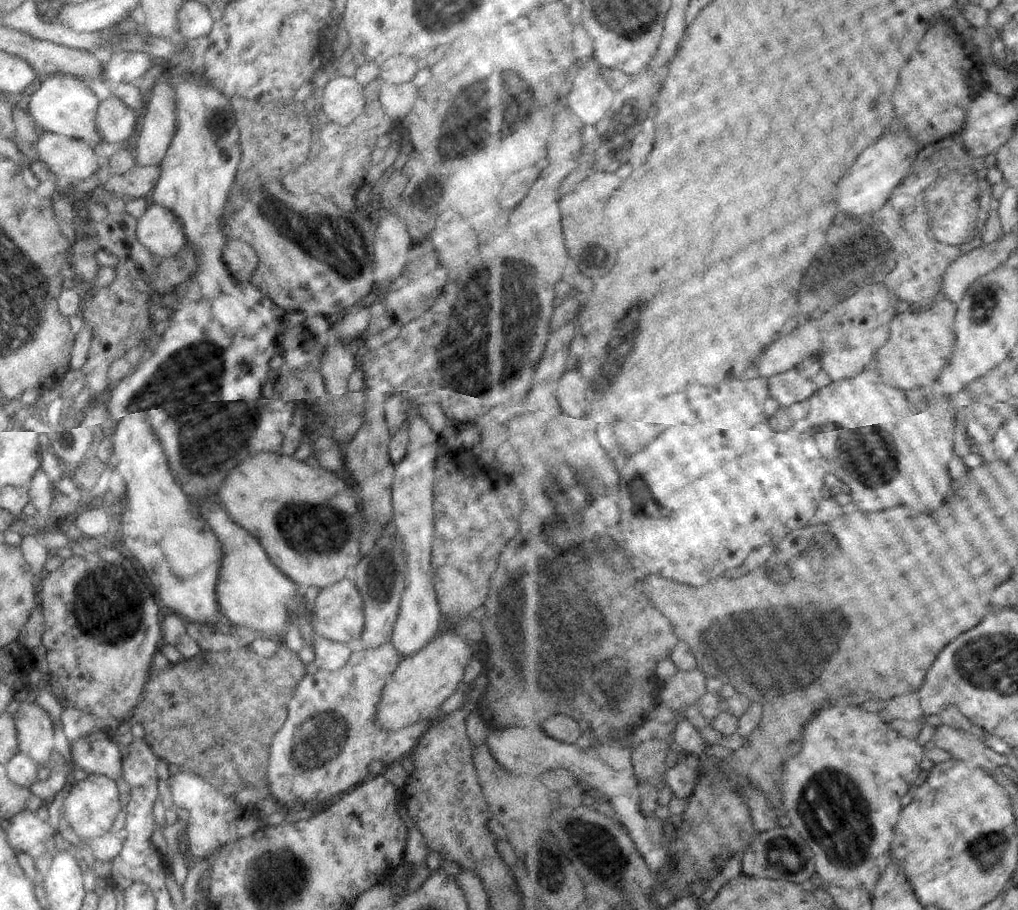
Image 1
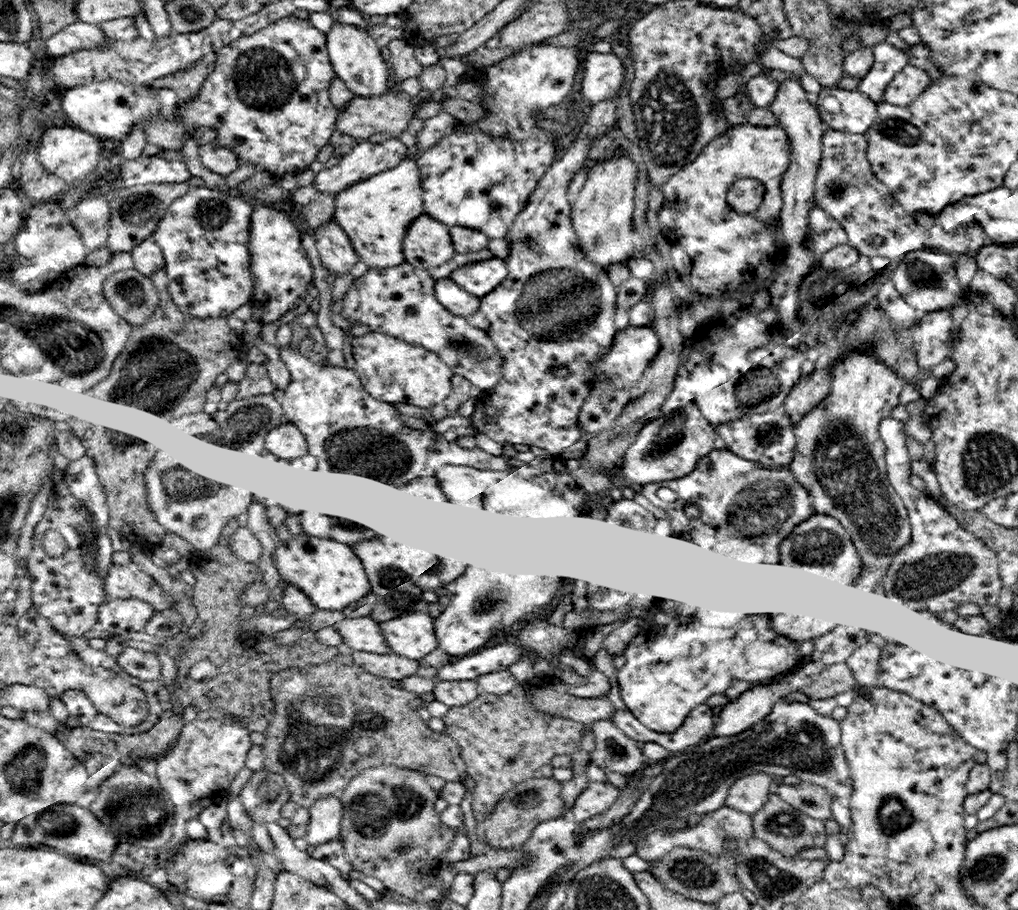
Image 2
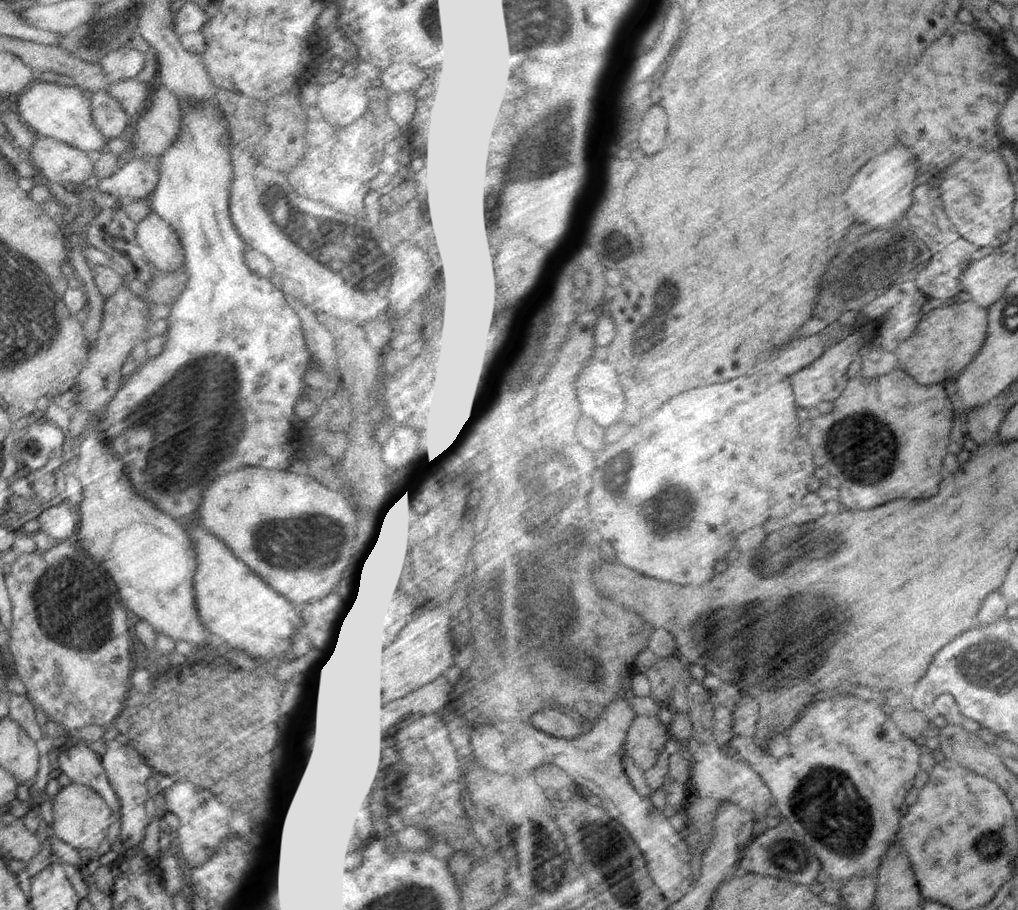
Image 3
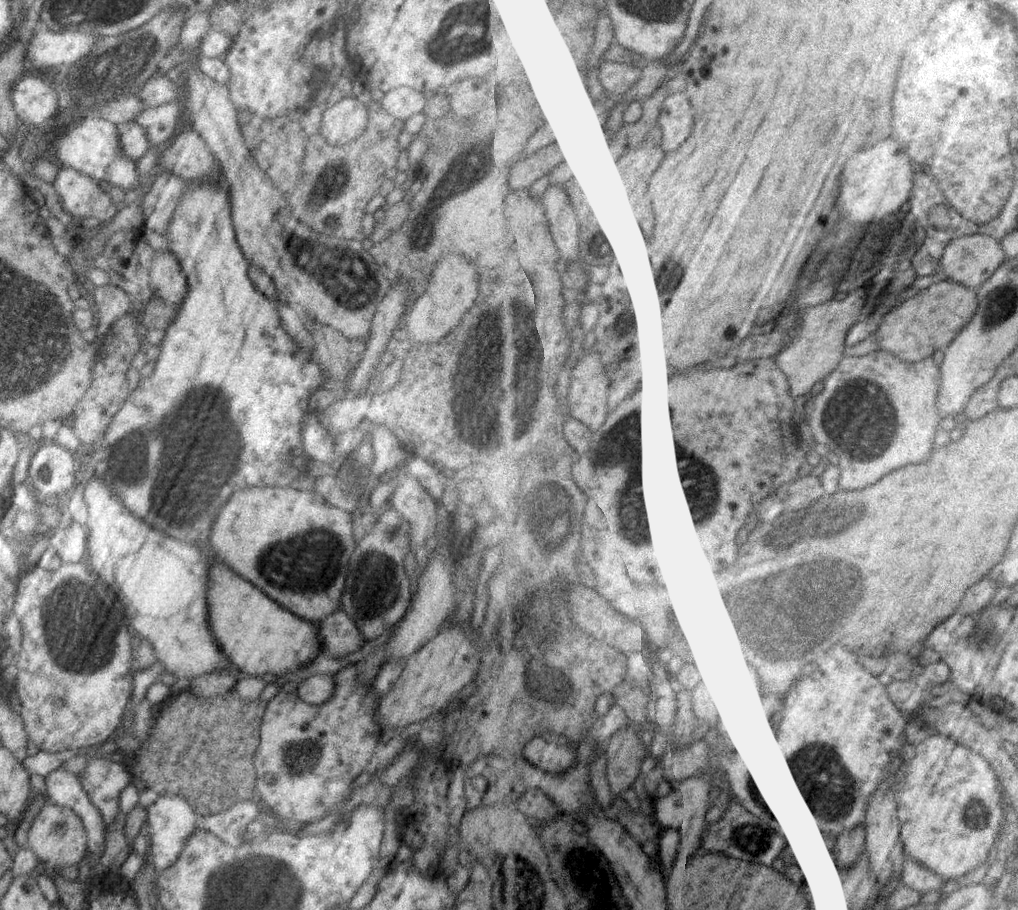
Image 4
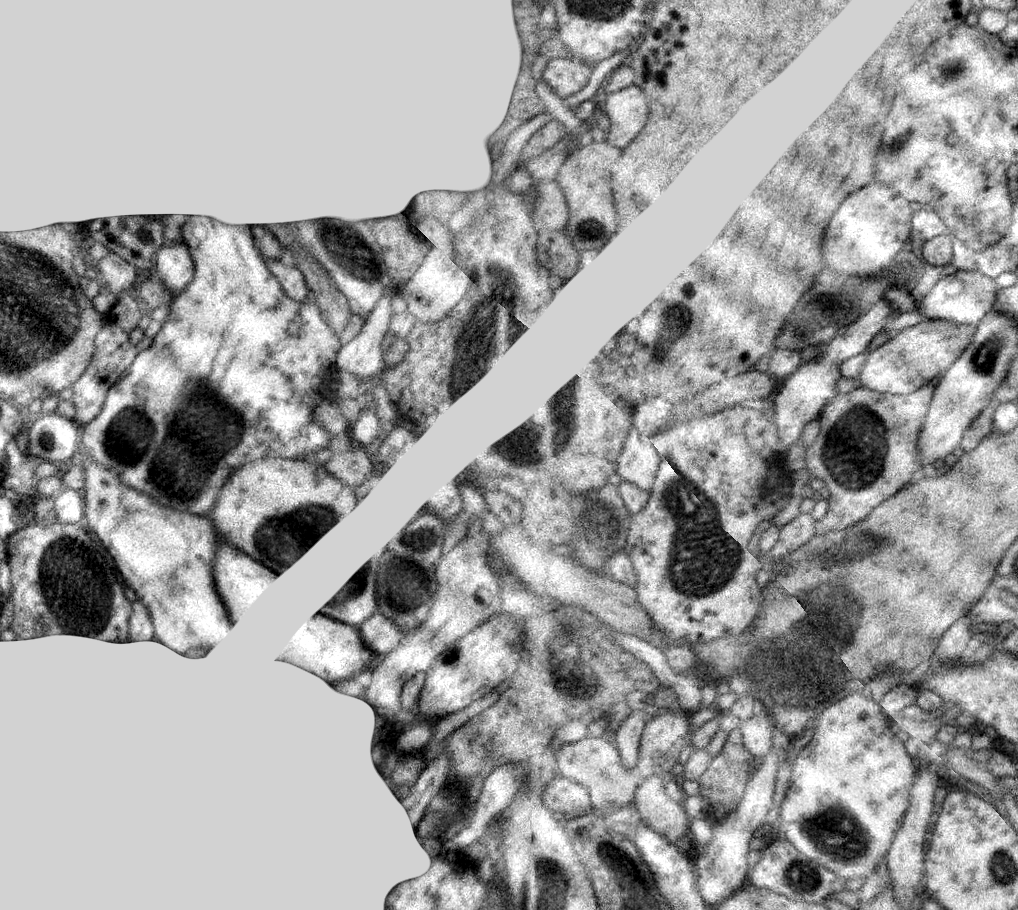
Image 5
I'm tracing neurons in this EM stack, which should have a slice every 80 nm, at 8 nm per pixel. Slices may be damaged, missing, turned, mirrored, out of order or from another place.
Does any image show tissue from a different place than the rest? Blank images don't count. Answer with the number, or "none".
2

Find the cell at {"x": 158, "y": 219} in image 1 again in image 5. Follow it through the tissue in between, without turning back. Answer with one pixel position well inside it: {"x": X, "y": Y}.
{"x": 174, "y": 266}

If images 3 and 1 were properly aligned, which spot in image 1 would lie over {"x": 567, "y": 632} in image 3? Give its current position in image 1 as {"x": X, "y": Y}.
{"x": 587, "y": 639}

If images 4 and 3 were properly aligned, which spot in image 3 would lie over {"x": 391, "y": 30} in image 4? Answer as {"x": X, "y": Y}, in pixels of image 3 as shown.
{"x": 388, "y": 7}

